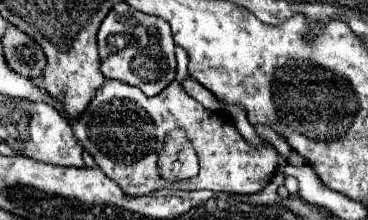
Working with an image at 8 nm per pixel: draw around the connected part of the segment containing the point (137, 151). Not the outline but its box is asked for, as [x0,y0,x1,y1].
[69,81,277,197]

